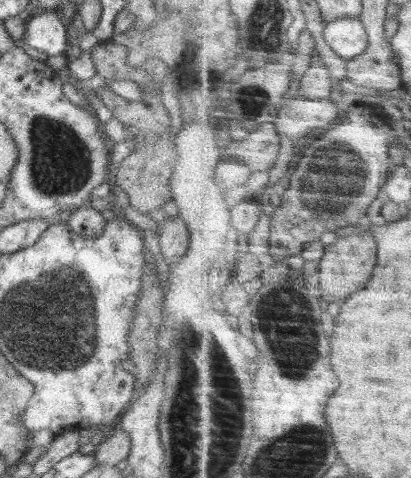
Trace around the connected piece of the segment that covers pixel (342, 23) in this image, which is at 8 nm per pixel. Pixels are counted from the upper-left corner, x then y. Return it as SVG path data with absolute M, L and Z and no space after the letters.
M361 17L329 22L324 37L328 45L347 61L365 53L370 46L370 33Z

